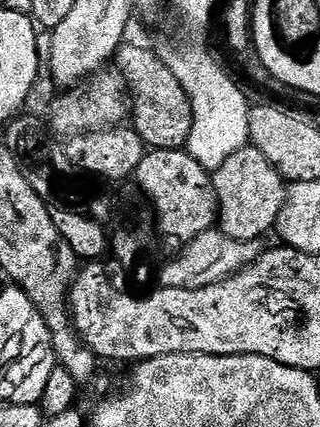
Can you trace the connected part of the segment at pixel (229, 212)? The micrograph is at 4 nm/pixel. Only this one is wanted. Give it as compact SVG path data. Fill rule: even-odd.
M247 147L236 151L236 155L224 159L222 166L213 170L212 176L220 210L220 232L228 235L228 239L257 241L277 226L288 185L258 149Z

